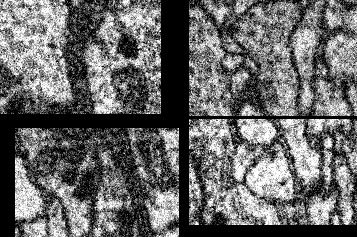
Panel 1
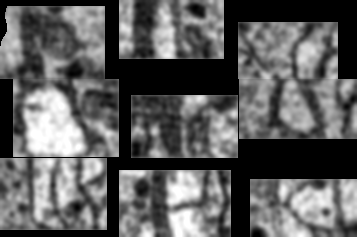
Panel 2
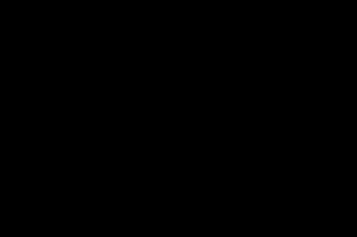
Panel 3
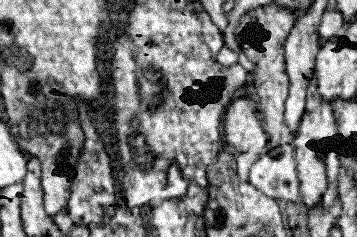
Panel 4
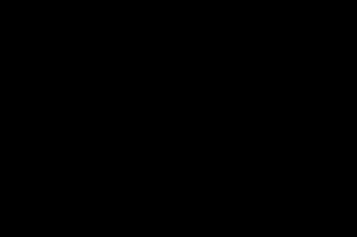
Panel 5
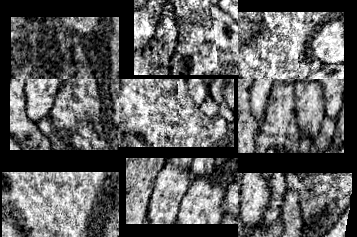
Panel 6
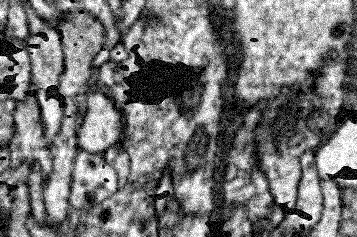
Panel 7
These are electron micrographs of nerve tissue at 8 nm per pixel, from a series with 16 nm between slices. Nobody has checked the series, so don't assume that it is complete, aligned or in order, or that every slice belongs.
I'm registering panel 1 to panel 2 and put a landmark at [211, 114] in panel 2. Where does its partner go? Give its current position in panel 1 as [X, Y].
[161, 133]

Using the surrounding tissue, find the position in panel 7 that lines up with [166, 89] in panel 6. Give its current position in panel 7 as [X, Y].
[166, 20]

